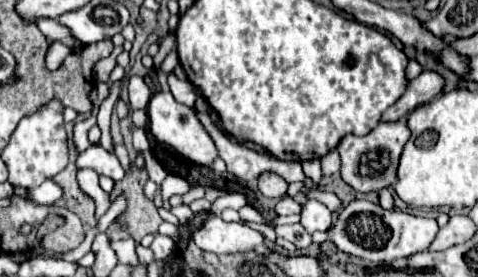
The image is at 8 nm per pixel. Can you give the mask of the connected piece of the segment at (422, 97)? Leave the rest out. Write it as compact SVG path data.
M423 71L417 79L409 81L405 93L399 97L395 105L391 105L383 113L381 121L399 121L407 117L407 113L411 113L417 105L429 103L435 95L439 95L441 89L443 89L443 79L433 71Z

